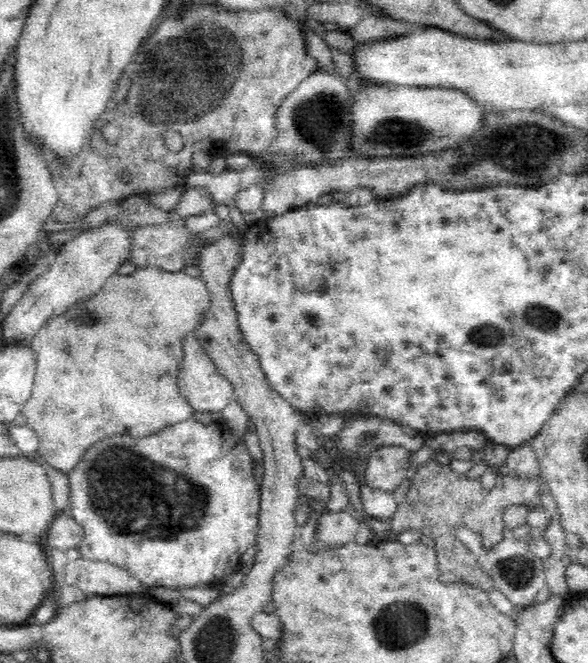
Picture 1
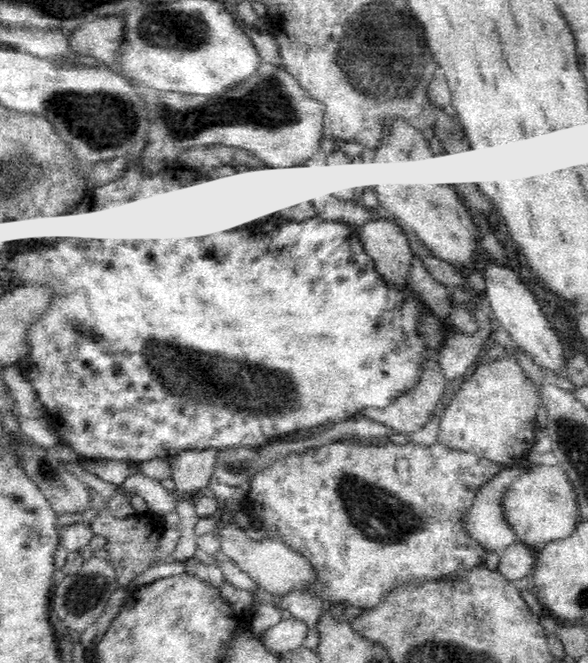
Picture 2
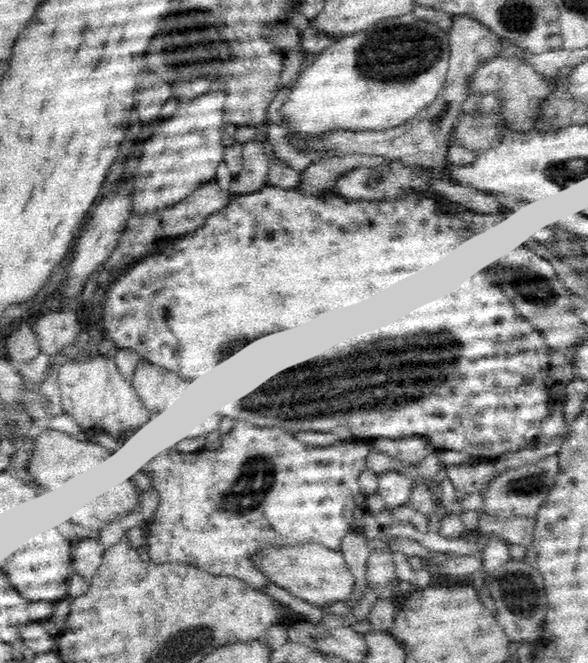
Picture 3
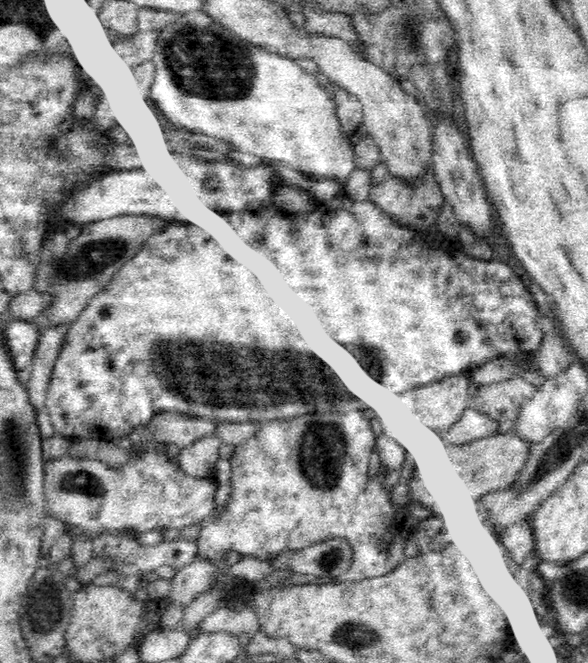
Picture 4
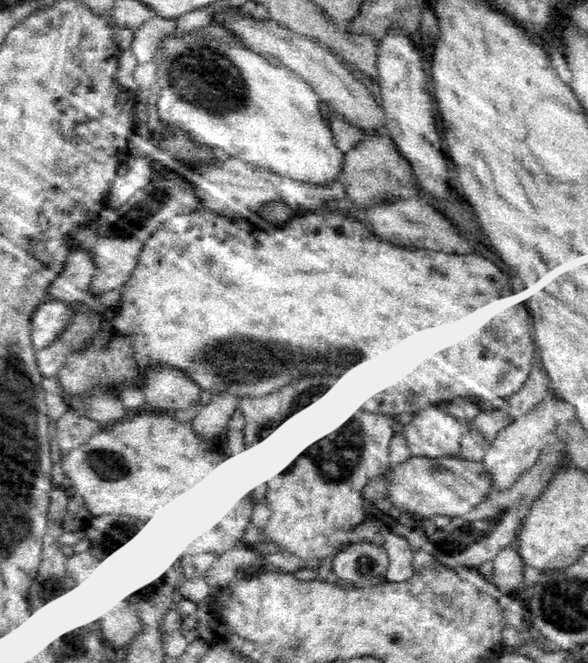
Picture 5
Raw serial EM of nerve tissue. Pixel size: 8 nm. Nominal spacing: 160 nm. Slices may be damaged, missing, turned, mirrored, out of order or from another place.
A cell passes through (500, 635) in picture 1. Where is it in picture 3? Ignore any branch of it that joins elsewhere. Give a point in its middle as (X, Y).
(447, 634)

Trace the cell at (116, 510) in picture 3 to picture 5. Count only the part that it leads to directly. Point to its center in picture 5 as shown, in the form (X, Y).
(451, 486)

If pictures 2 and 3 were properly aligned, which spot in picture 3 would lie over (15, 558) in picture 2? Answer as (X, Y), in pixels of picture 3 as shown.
(584, 551)

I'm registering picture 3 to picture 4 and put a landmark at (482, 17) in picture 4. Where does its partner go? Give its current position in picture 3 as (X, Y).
(120, 21)

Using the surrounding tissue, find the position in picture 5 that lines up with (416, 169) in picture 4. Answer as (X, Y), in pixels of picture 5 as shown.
(389, 167)

